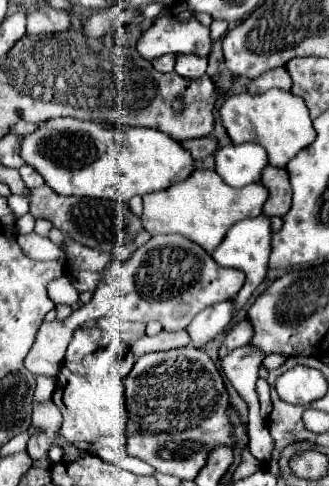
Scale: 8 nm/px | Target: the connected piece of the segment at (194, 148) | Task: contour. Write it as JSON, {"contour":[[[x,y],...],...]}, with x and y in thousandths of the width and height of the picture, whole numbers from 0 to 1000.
{"contour":[[[608,282],[608,286],[578,286],[553,294],[596,331],[614,331],[620,323],[644,319],[663,307],[663,290],[650,282]]]}

